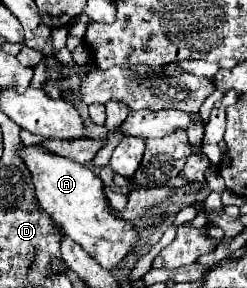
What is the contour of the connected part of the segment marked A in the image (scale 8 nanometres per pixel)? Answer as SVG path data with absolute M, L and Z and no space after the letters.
M22 145L18 149L18 157L26 163L32 175L36 199L40 201L42 209L62 225L64 235L80 243L82 249L92 255L104 269L112 269L126 257L126 253L138 241L138 229L132 225L132 221L122 221L108 211L108 203L104 199L104 183L96 173L68 157L46 151L42 145Z

